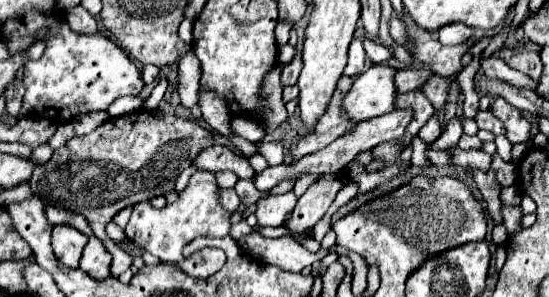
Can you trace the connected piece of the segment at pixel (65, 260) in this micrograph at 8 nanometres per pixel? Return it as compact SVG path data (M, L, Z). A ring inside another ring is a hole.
M60 224L60 226L54 226L52 230L52 250L56 258L68 268L78 268L86 242L88 242L88 236L78 232L76 228Z

